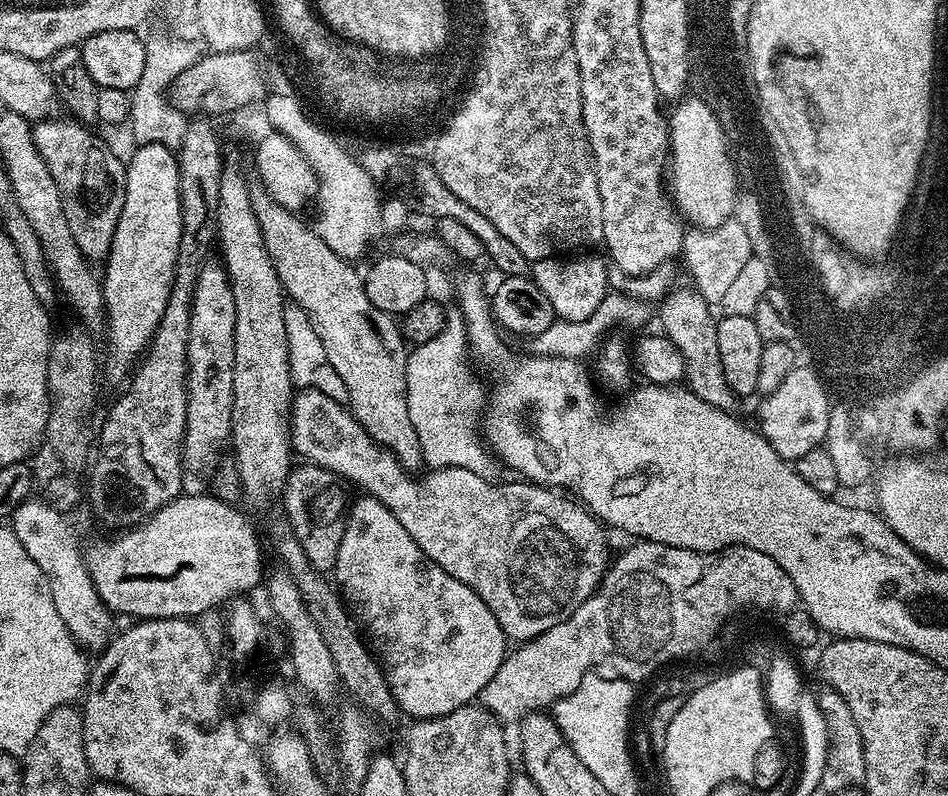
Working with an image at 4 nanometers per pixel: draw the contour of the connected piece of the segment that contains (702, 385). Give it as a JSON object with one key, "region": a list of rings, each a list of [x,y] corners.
{"region":[[[677,287],[663,297],[664,305],[658,308],[658,320],[663,335],[682,354],[684,359],[684,380],[688,391],[693,392],[702,402],[706,402],[715,408],[731,409],[734,393],[726,382],[726,376],[722,374],[722,358],[718,358],[718,334],[714,323],[713,309],[704,300],[702,294],[695,287]]]}

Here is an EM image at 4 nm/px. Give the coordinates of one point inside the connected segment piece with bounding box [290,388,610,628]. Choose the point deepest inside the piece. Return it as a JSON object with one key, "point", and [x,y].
{"point":[549,549]}

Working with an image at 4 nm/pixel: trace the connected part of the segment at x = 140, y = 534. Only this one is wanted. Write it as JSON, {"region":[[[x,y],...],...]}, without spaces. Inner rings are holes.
{"region":[[[181,494],[176,497],[172,503],[162,506],[153,516],[149,516],[142,524],[137,524],[135,528],[130,528],[119,533],[116,541],[96,540],[92,545],[86,548],[86,563],[88,573],[102,598],[102,602],[113,614],[121,612],[128,618],[139,618],[140,620],[175,620],[177,618],[200,618],[203,612],[208,612],[211,608],[216,608],[219,604],[227,605],[237,598],[243,597],[244,592],[251,588],[261,587],[262,581],[266,576],[266,567],[264,568],[264,552],[260,549],[260,540],[256,537],[256,532],[252,529],[252,524],[236,508],[231,508],[224,500],[219,500],[216,496],[209,494]]]}

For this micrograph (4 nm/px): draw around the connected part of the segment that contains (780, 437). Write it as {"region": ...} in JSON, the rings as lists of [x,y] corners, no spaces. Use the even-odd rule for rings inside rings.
{"region":[[[797,366],[782,378],[782,386],[778,386],[778,390],[761,399],[764,401],[760,404],[758,431],[783,460],[795,462],[802,458],[802,454],[810,454],[810,450],[823,445],[832,413],[828,395],[829,389],[811,367]]]}

